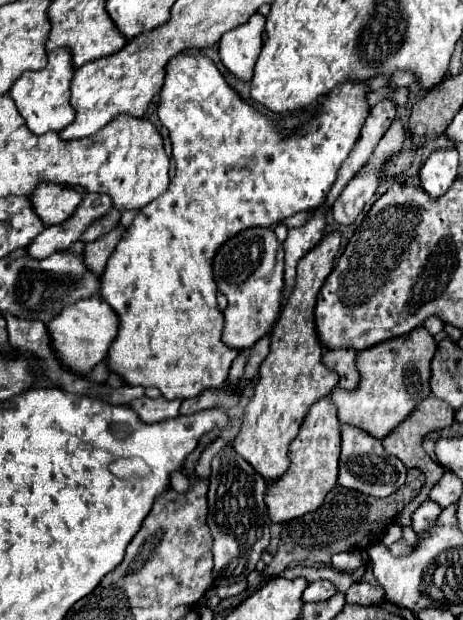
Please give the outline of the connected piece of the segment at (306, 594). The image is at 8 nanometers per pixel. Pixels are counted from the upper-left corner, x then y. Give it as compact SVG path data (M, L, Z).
M313 581L307 585L307 589L303 591L303 601L305 603L321 603L327 601L329 597L333 597L335 593L335 585L331 581Z

